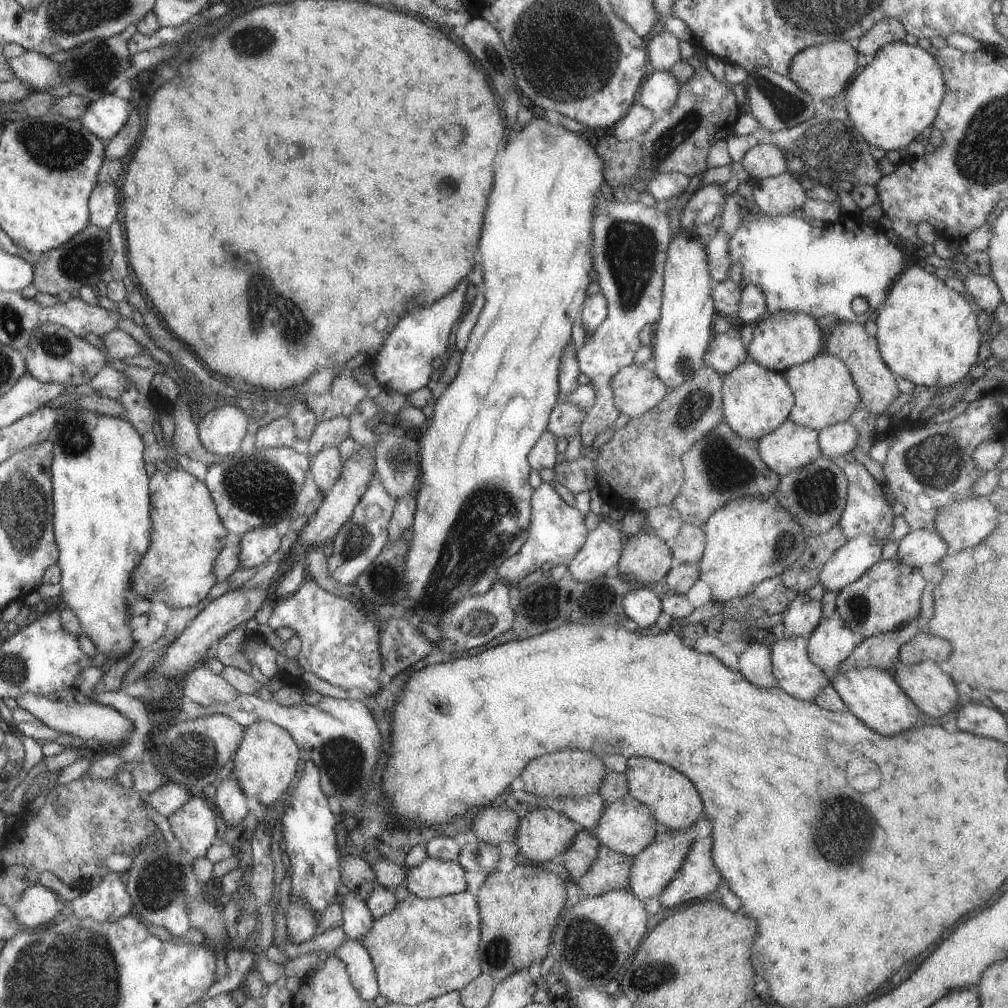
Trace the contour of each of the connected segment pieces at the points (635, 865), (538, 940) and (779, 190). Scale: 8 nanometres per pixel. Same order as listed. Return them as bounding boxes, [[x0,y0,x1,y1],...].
[[627,825,695,901],[475,862,567,982],[751,171,809,216]]

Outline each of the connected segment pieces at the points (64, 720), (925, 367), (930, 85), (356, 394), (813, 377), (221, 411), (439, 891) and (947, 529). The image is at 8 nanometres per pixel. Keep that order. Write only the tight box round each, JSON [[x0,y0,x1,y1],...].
[[18,692,134,746],[874,260,983,388],[844,40,945,151],[307,373,368,423],[784,353,860,431],[197,402,250,456],[404,857,466,899],[933,496,1000,555]]

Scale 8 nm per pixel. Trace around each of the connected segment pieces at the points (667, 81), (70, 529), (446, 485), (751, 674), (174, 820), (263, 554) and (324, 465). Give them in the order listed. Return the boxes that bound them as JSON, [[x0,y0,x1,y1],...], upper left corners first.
[[638,70,680,122],[50,407,151,660],[406,118,604,624],[736,642,777,686],[169,796,220,858],[239,526,281,569],[309,447,344,493]]

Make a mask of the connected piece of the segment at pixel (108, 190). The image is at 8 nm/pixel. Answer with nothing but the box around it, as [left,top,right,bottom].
[88,184,120,230]

